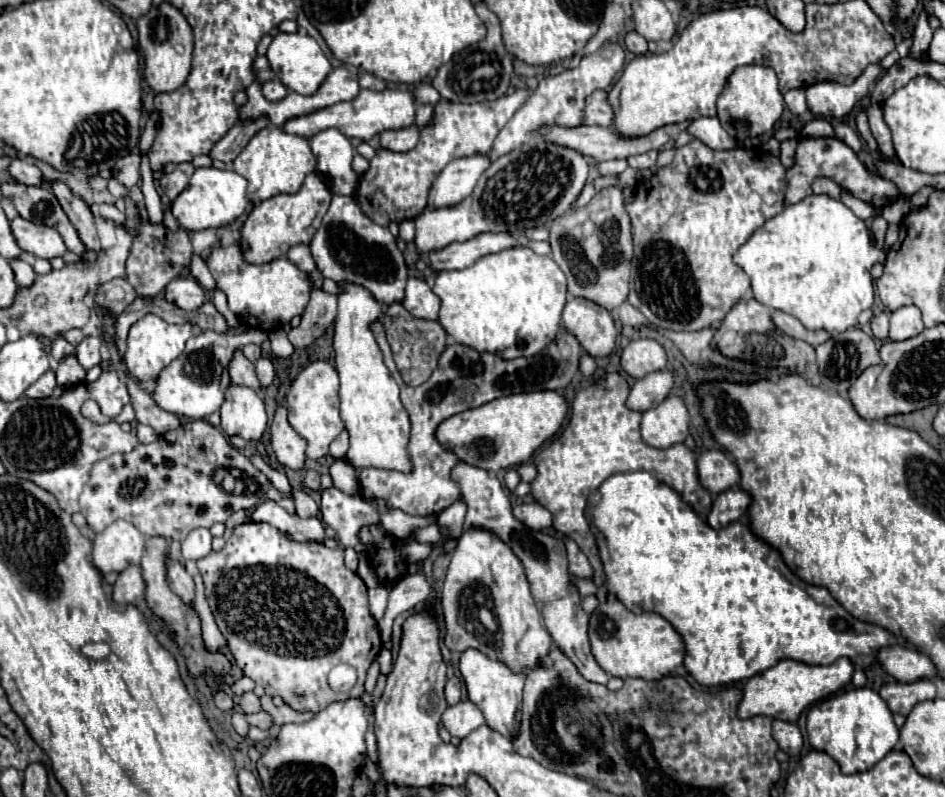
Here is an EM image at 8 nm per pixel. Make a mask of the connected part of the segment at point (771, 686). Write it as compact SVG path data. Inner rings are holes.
M783 659L775 667L753 675L745 687L743 697L737 707L739 719L749 719L755 715L765 717L777 717L781 721L795 723L801 715L801 711L811 706L811 703L826 699L831 693L838 692L851 681L853 675L853 663L849 659L837 659L831 665L807 665L793 659Z

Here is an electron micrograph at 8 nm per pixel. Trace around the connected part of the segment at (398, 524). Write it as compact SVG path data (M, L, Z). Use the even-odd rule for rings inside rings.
M389 509L385 515L381 515L381 523L383 527L387 527L387 531L395 533L397 537L405 537L409 533L411 527L425 527L427 523L433 523L435 519L427 517L413 517L407 513L401 513L399 509Z

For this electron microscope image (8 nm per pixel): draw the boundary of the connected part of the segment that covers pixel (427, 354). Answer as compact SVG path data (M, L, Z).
M401 303L389 305L387 313L383 315L383 325L385 325L387 341L393 351L395 365L397 365L403 381L411 387L425 383L431 377L431 373L435 371L441 353L447 347L447 343L445 343L447 333L443 331L443 327L437 321L425 321L425 319L413 317Z

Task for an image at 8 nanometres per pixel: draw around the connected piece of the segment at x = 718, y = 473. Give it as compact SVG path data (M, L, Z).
M707 451L697 459L699 483L713 495L733 489L739 483L739 469L723 451Z

